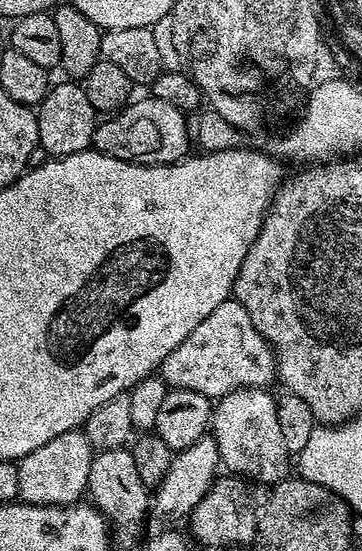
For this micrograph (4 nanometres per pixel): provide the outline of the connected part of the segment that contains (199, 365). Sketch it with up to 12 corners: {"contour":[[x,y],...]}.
{"contour":[[230,297],[167,353],[166,388],[268,388],[277,358]]}

